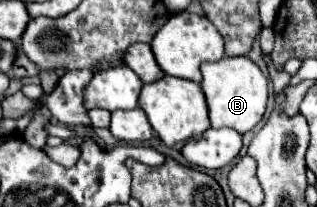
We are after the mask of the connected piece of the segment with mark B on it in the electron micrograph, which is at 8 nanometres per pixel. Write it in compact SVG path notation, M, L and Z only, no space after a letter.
M224 57L218 63L202 63L202 91L210 111L210 123L214 129L230 127L240 135L250 131L264 115L268 101L268 83L256 63L248 57Z

